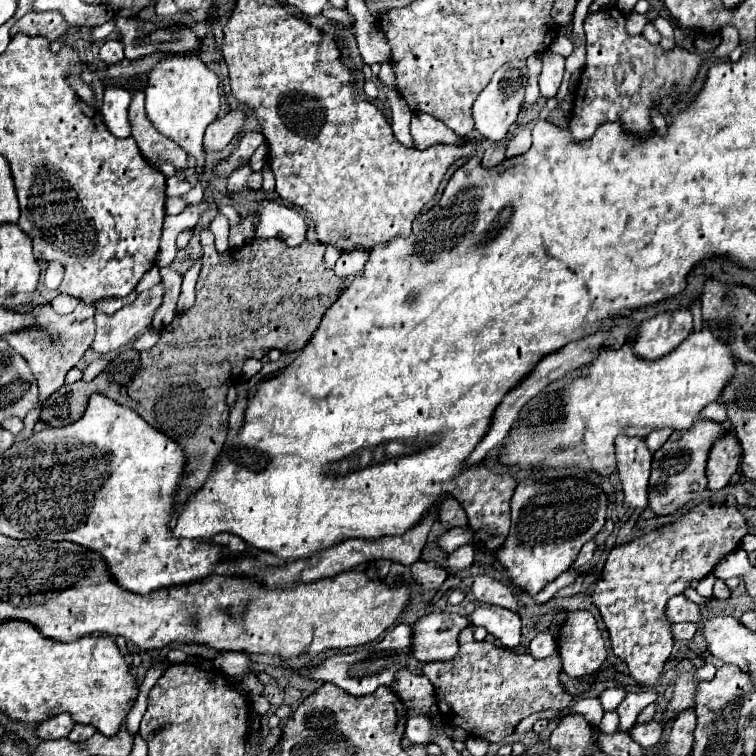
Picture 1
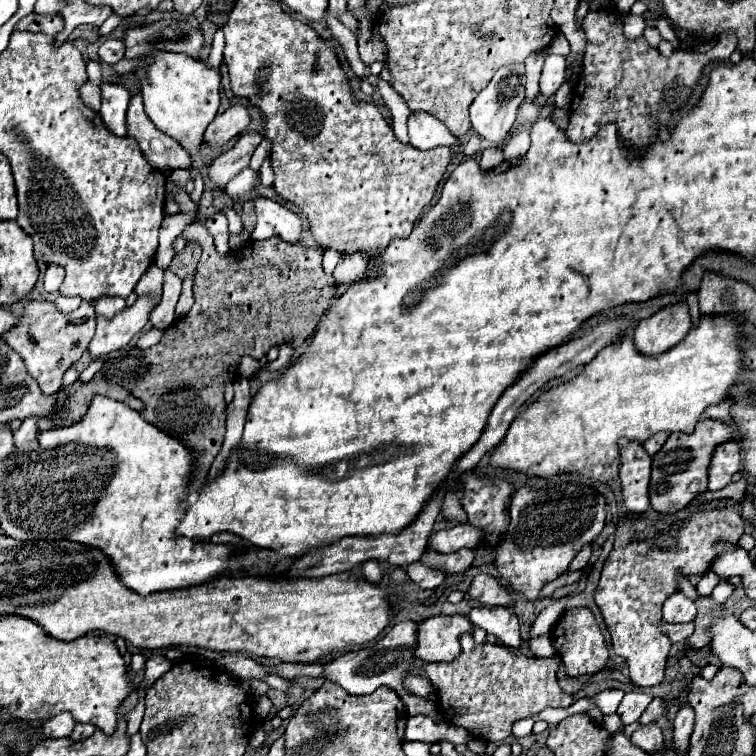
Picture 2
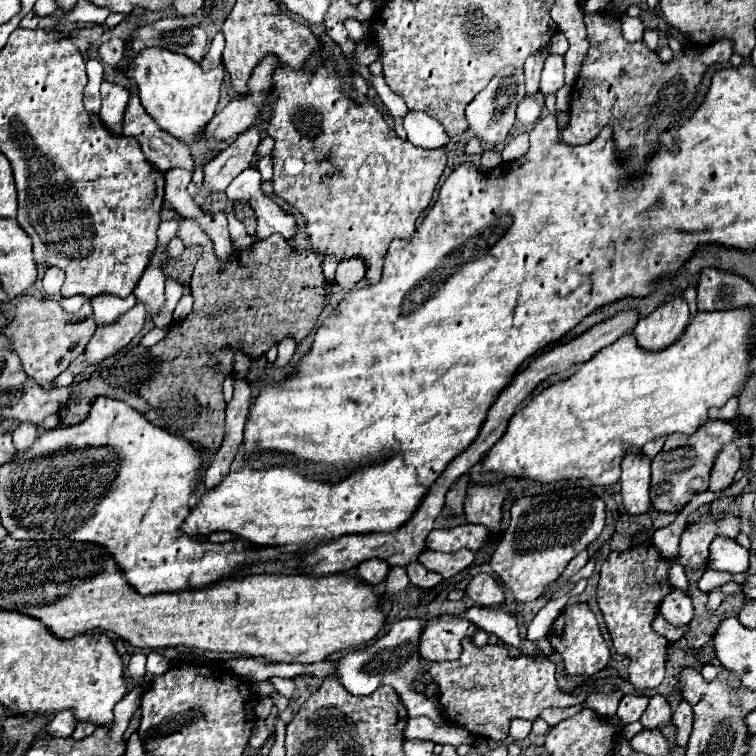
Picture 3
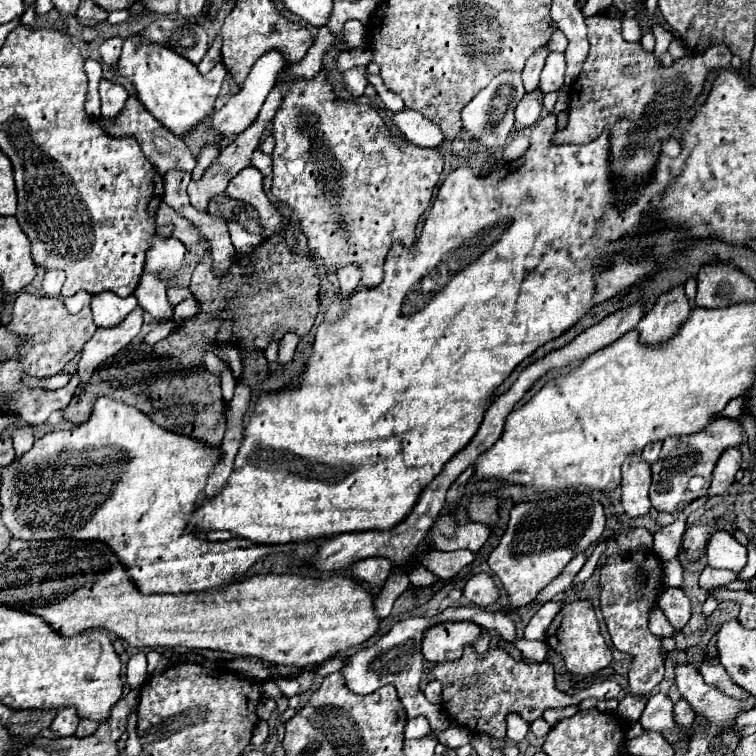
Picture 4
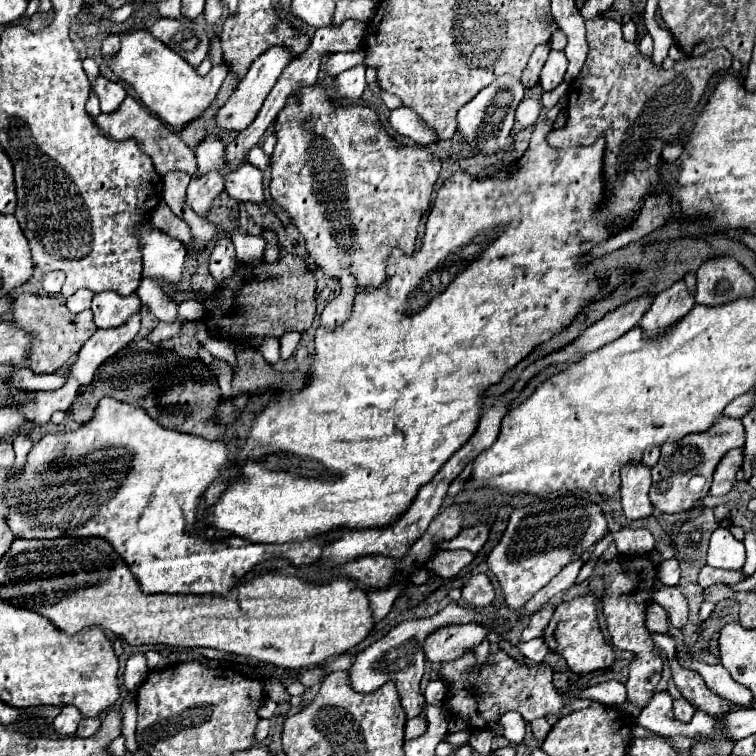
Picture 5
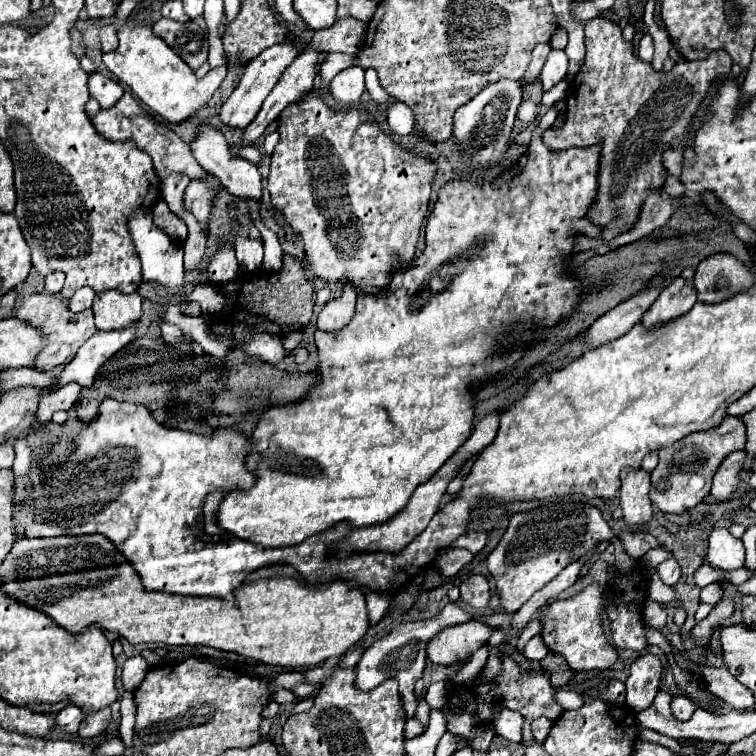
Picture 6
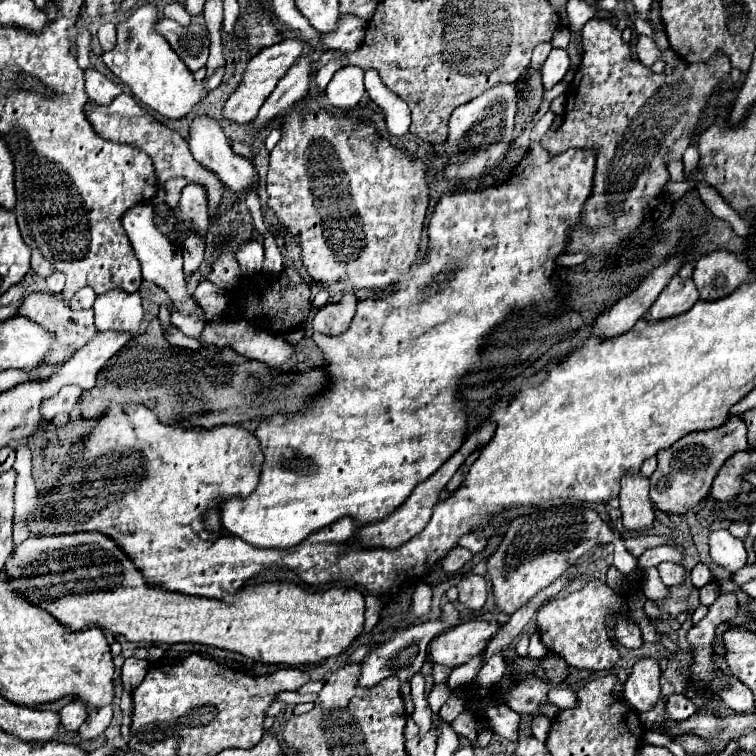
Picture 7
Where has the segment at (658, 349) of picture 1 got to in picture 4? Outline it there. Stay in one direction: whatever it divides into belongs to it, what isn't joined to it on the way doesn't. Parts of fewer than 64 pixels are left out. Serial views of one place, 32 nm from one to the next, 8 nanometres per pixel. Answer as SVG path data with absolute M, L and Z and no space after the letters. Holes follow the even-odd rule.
M684 286L670 290L668 294L660 296L652 312L642 316L642 320L638 322L636 332L640 336L640 342L648 346L668 342L670 336L676 336L676 330L680 330L682 324L688 320L688 314L690 304L684 296Z

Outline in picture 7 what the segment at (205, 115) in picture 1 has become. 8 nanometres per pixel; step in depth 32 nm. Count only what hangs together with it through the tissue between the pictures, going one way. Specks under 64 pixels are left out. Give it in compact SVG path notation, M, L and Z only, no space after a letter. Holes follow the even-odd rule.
M144 4L132 10L132 16L126 16L124 22L118 24L118 46L110 52L104 52L102 60L114 76L118 76L124 84L130 86L138 100L142 100L146 106L170 120L180 120L190 114L192 108L200 104L214 88L220 86L224 78L224 68L218 68L202 82L196 82L194 74L186 68L180 56L176 56L164 36L156 34L154 24L156 8L152 4Z

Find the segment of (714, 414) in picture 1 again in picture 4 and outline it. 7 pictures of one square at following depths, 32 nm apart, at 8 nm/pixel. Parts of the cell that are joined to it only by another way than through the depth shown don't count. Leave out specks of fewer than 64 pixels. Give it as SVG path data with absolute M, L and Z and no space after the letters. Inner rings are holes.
M742 396L740 398L732 398L728 404L726 404L726 408L722 410L722 412L718 412L714 418L730 418L730 420L738 420L738 418L742 418L742 404L744 404L744 400L742 400Z

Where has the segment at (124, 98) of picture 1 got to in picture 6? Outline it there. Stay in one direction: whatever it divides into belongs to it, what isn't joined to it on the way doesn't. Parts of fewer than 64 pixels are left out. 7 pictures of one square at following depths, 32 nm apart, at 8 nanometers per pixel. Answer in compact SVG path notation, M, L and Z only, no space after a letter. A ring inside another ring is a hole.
M100 72L90 74L88 88L90 88L90 96L100 102L100 108L112 108L112 104L116 104L120 96L124 96L124 88L118 82L112 82L110 78L102 76Z

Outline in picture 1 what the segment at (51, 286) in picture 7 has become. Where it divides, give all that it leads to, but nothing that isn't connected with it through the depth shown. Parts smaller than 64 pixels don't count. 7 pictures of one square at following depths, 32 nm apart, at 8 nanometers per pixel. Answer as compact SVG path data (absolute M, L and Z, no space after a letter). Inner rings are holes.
M56 261L48 262L48 266L46 266L46 274L44 274L44 284L46 284L46 288L48 288L48 290L58 290L63 275L63 266L56 264Z

